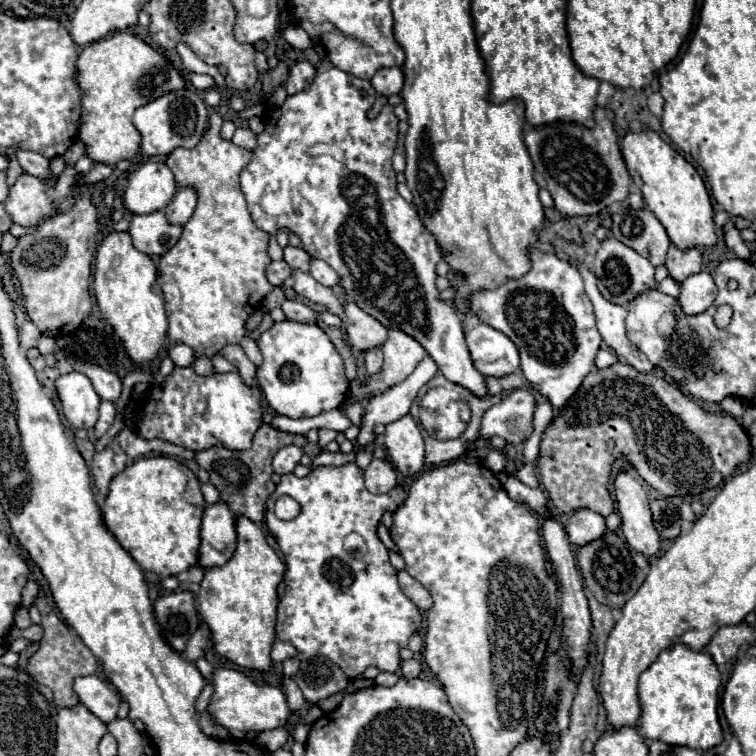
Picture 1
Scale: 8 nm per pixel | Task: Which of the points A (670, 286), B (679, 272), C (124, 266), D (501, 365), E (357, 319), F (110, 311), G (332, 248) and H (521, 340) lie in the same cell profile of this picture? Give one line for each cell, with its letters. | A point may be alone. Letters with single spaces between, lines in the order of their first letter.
A
B
C F
D
E
G
H

